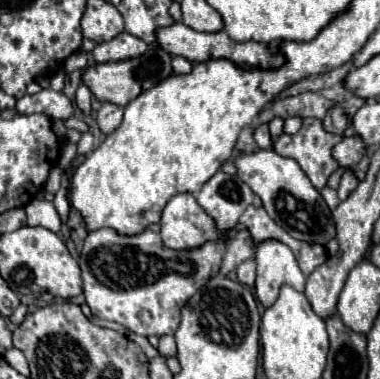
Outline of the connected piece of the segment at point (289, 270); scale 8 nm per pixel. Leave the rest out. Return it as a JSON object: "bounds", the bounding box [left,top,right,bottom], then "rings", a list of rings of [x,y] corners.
{"bounds":[255,239,305,307],"rings":[[[267,239],[257,245],[257,281],[255,281],[255,291],[263,307],[269,307],[273,299],[277,299],[277,291],[281,285],[291,285],[297,291],[303,291],[305,287],[305,275],[301,273],[295,255],[291,249],[277,241],[277,239]]]}

